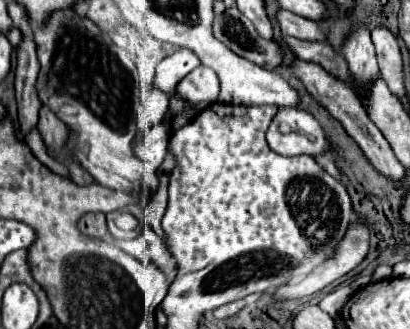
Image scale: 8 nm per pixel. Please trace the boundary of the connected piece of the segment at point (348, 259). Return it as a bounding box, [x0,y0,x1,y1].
[275,222,369,300]

